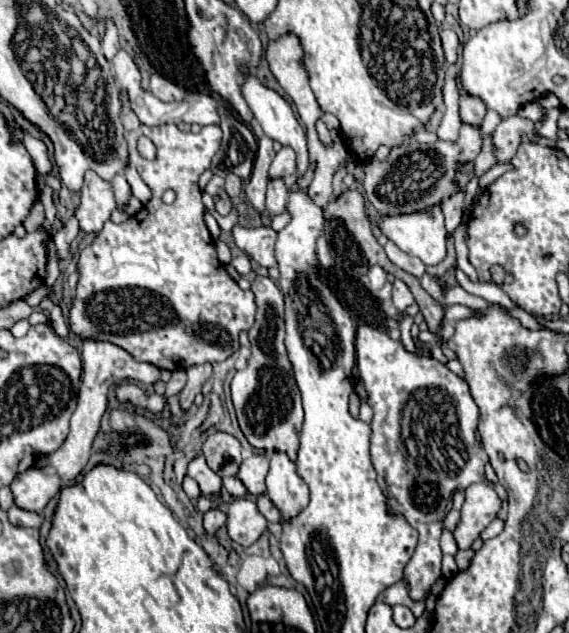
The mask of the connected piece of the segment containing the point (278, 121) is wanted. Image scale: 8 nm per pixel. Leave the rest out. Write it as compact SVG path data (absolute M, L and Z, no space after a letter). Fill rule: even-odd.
M253 72L247 74L247 78L245 78L245 82L243 82L243 96L245 96L245 100L247 100L247 104L249 104L249 108L251 108L253 116L255 116L255 120L259 122L261 130L263 130L271 140L279 142L281 146L289 146L289 148L295 150L295 154L297 154L297 176L301 178L301 176L305 174L305 170L309 168L309 152L307 152L305 130L303 130L301 124L295 120L295 114L293 114L291 106L289 106L277 92L265 88Z

